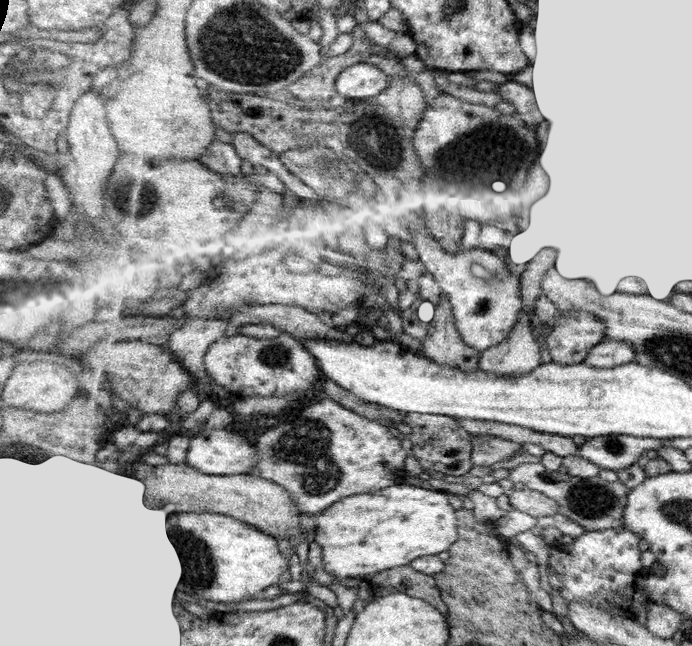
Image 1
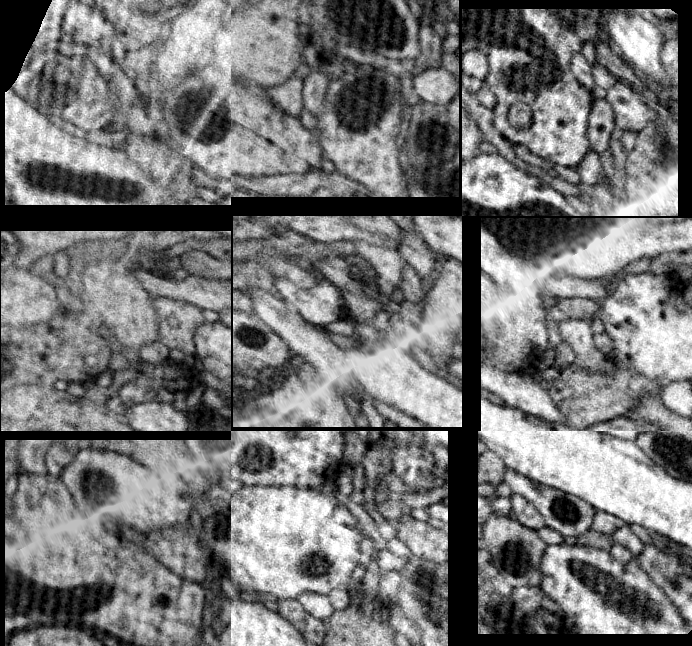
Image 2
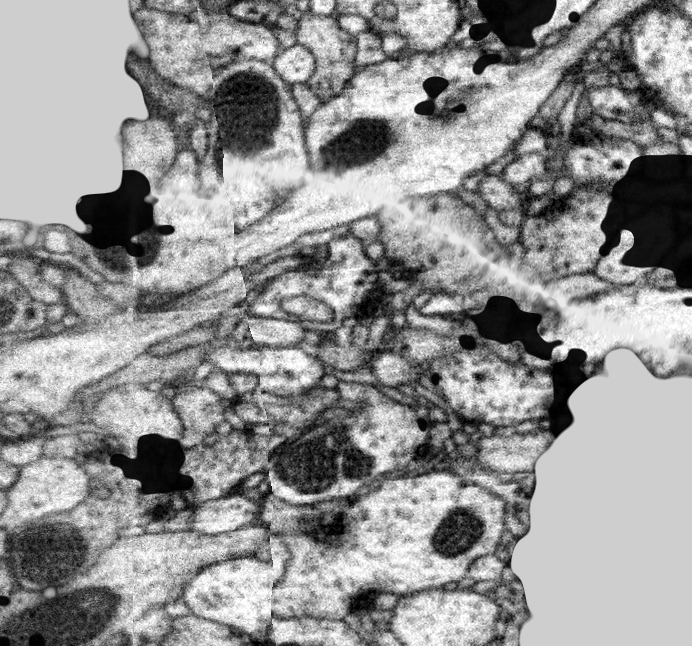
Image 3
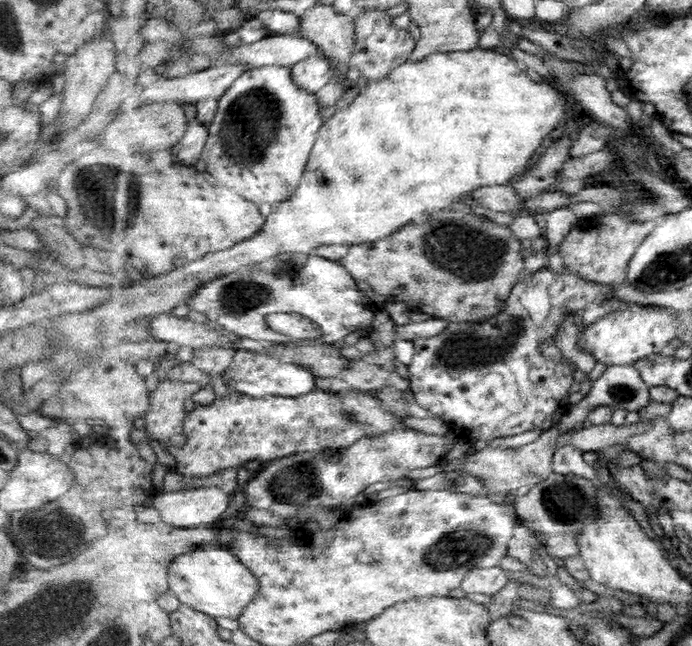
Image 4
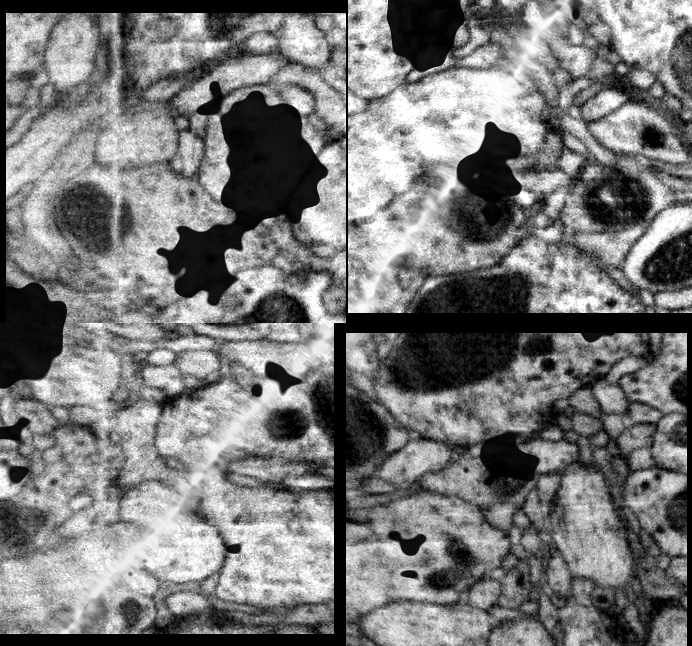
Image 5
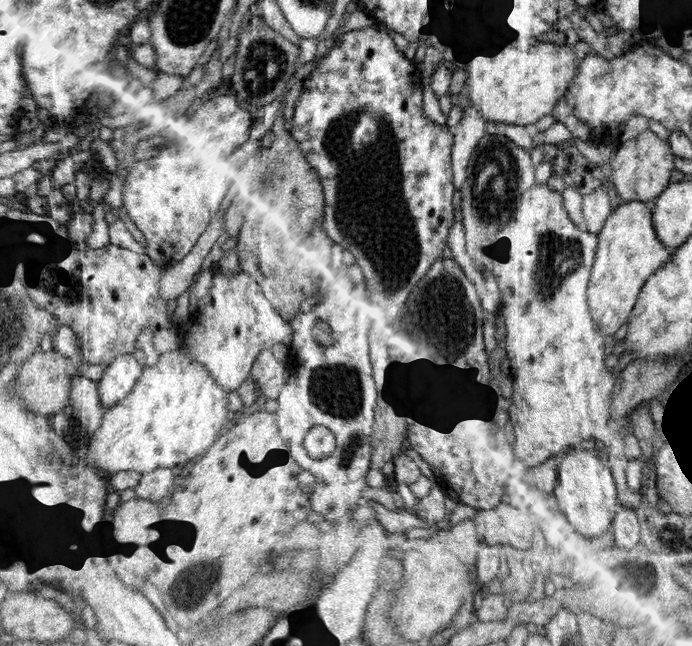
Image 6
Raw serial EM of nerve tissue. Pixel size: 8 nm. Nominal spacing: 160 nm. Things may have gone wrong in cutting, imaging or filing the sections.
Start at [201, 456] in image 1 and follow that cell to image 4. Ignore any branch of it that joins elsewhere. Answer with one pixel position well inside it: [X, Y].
[187, 509]

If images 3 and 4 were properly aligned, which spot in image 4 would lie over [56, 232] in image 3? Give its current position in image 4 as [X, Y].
[47, 198]

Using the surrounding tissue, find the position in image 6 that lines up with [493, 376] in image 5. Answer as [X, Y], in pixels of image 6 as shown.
[398, 164]

